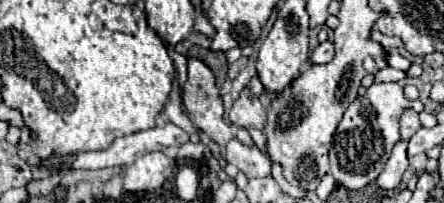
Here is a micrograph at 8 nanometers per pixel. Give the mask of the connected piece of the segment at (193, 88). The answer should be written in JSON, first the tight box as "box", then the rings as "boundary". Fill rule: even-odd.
{"box":[183,60,233,156],"boundary":[[[189,60],[189,78],[183,86],[183,104],[193,124],[203,130],[221,148],[221,156],[225,156],[225,146],[233,140],[233,134],[229,124],[223,122],[223,102],[215,86],[215,76],[201,60]]]}

